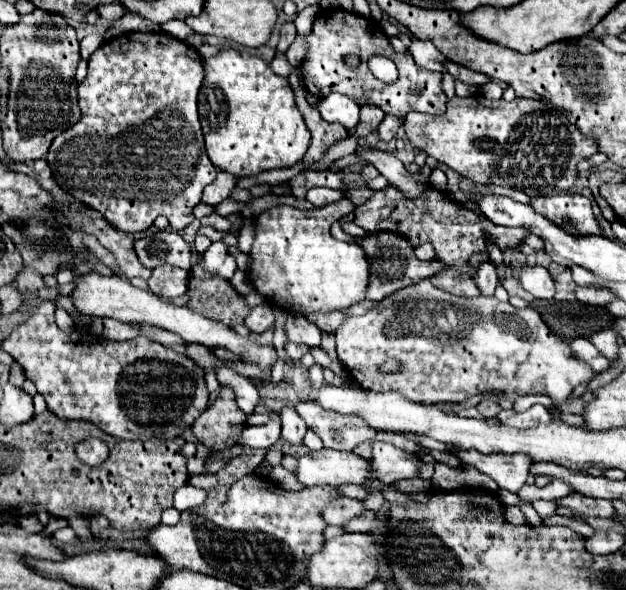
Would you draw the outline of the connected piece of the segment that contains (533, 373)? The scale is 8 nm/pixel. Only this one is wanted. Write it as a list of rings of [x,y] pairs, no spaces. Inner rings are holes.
[[[430,278],[390,294],[362,316],[346,316],[336,330],[336,348],[340,362],[362,388],[372,392],[396,390],[422,404],[458,404],[488,390],[506,400],[516,400],[524,394],[546,394],[554,398],[554,404],[560,404],[580,382],[588,382],[594,376],[594,372],[572,354],[570,346],[550,332],[534,308],[518,310],[508,302],[498,302],[488,296],[452,296],[440,288],[434,288]],[[388,358],[402,362],[400,374],[378,372],[378,366]]]

